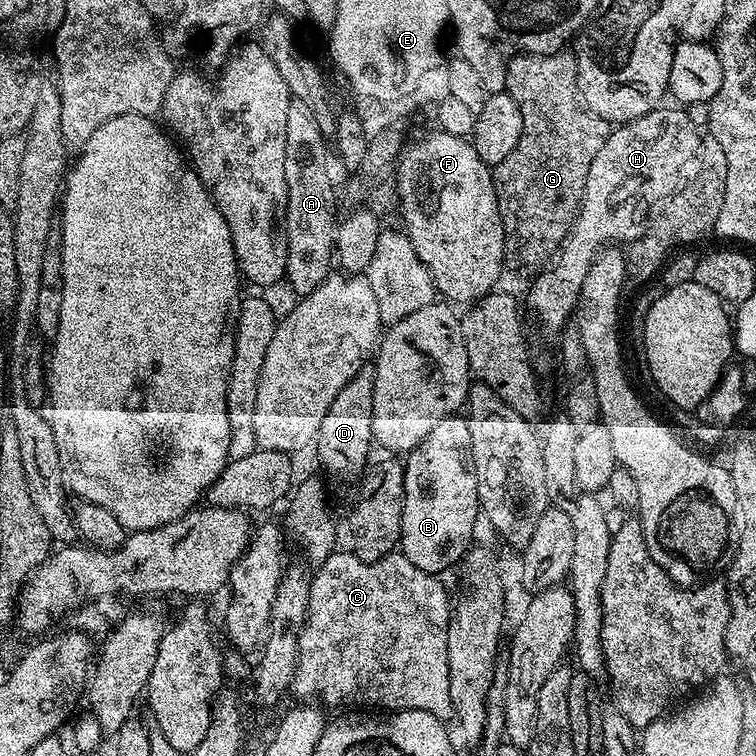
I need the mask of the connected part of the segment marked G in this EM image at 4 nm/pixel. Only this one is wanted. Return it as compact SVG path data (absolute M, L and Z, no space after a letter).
M561 50L559 52L517 54L508 62L506 82L504 83L508 95L514 98L514 102L518 102L518 110L522 110L522 138L518 138L518 146L514 146L514 150L510 150L510 154L506 154L506 158L502 158L502 162L495 165L496 201L498 202L498 210L504 227L504 239L510 245L511 255L513 252L522 263L536 264L535 266L547 264L548 257L558 250L558 246L566 238L566 234L576 217L576 211L579 210L582 202L582 194L586 186L586 174L590 174L590 162L594 162L594 157L598 155L598 150L602 149L602 144L606 142L610 133L608 121L601 118L601 116L595 116L593 112L589 112L584 107L580 99L580 90L576 86L576 58L575 55L568 53L567 56L566 53L567 51Z

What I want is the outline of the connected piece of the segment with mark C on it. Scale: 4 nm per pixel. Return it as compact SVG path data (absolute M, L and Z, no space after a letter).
M334 550L327 558L319 561L317 572L312 576L310 586L310 602L308 616L304 620L304 628L299 634L298 654L296 655L296 669L290 689L294 697L301 696L301 701L312 702L317 696L321 705L329 704L332 708L340 708L345 704L348 710L422 710L426 714L434 714L434 718L448 722L453 719L452 703L450 702L450 666L446 658L446 638L448 637L448 618L450 615L450 600L444 589L443 579L437 578L426 570L418 570L410 558L397 550L388 556L378 558L367 564L362 562L350 550Z

